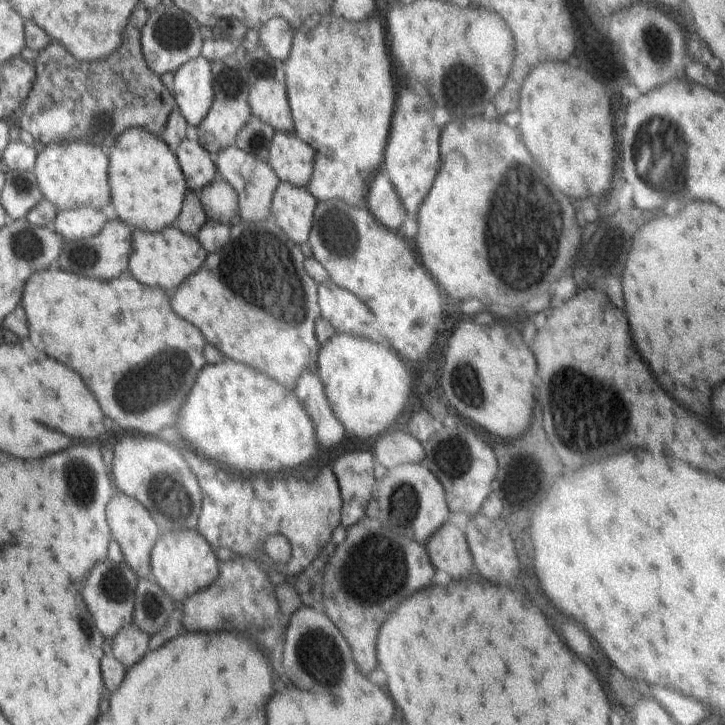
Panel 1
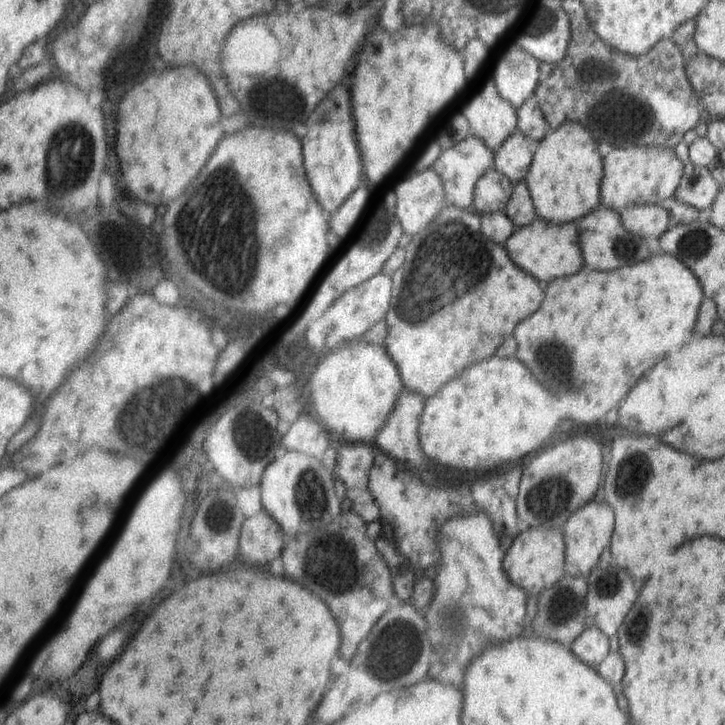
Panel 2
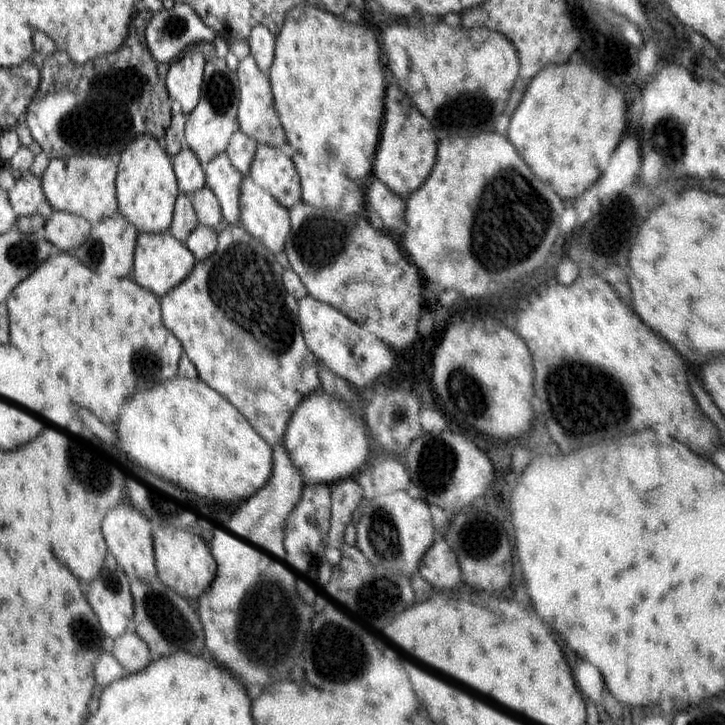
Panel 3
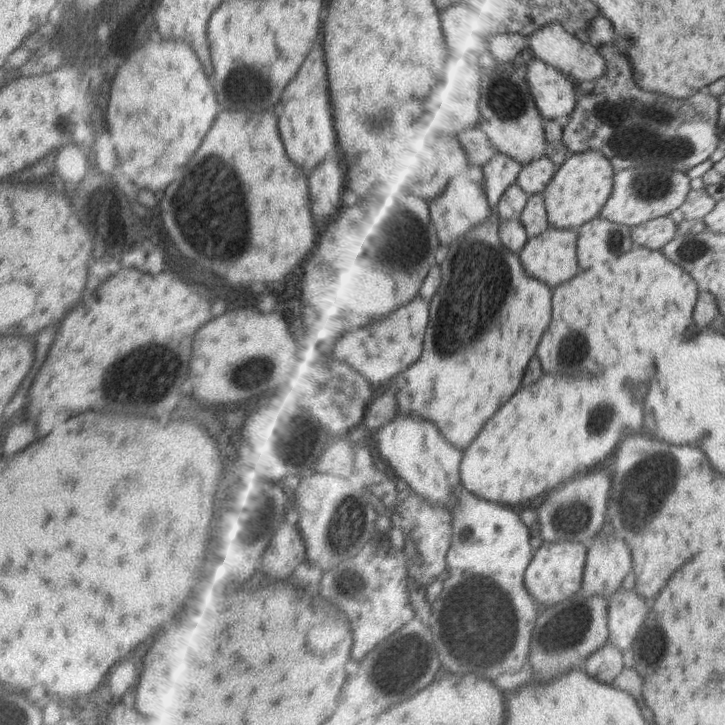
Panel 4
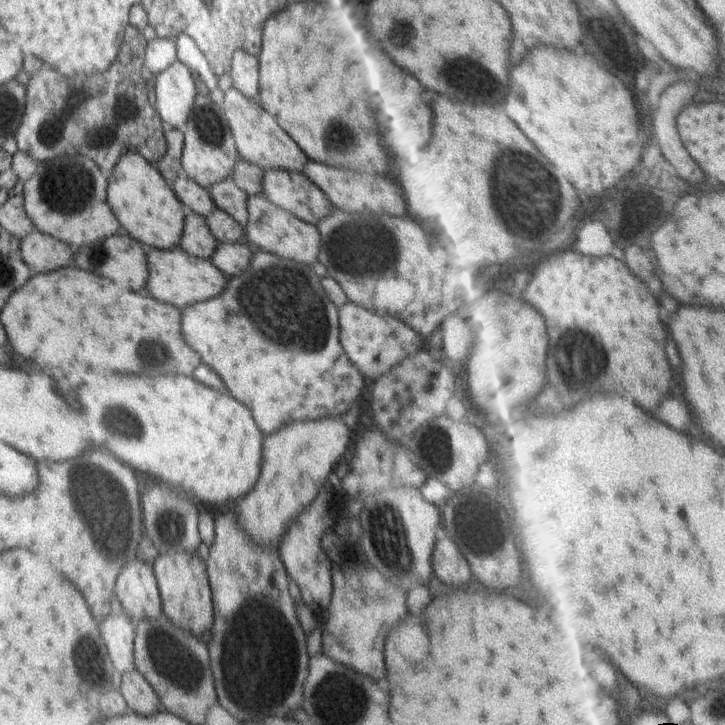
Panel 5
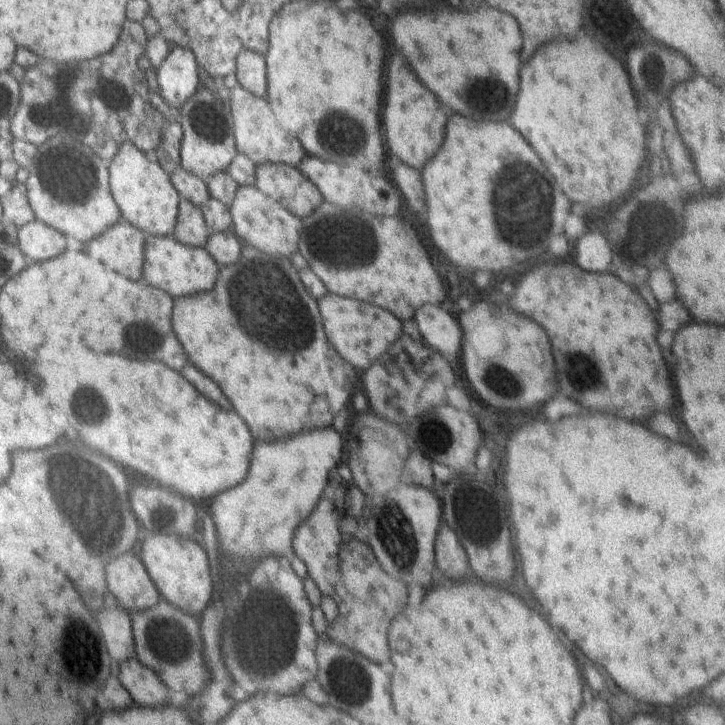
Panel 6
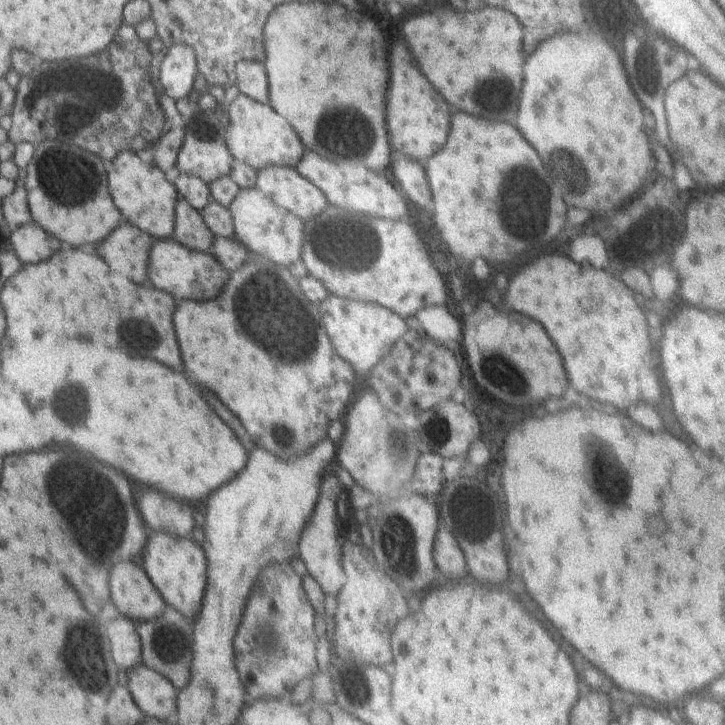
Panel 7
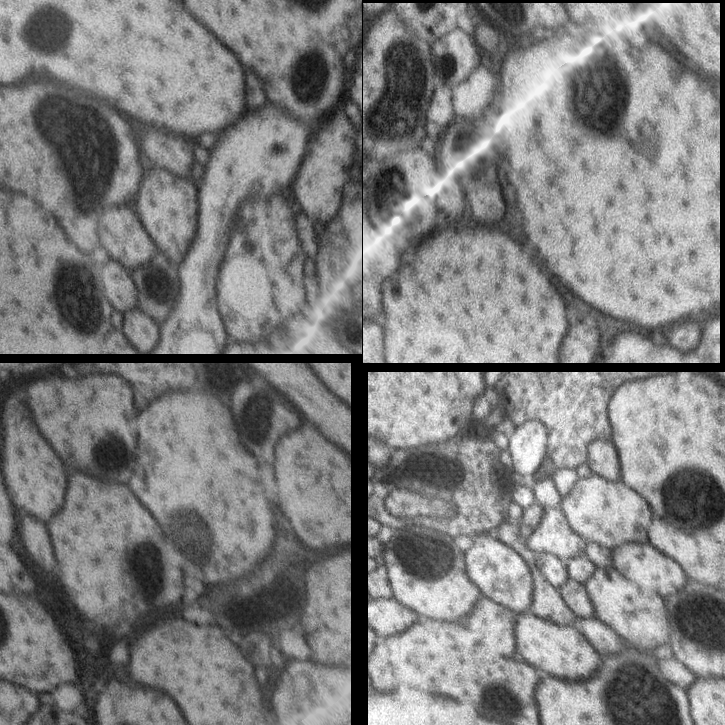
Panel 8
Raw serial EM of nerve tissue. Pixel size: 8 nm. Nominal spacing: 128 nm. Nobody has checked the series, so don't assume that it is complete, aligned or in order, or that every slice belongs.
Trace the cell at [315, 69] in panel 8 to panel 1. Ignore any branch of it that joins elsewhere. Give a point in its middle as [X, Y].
[254, 301]

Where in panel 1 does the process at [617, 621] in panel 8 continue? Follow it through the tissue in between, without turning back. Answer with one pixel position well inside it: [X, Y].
[293, 207]

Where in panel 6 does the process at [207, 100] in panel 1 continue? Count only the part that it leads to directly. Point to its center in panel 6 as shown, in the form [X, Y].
[178, 79]

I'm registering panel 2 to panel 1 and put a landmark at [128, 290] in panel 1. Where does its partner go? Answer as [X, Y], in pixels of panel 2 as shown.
[586, 282]

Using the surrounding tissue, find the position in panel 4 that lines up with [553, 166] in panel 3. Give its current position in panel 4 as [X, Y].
[174, 154]

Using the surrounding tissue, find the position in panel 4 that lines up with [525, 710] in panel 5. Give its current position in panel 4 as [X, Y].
[207, 716]

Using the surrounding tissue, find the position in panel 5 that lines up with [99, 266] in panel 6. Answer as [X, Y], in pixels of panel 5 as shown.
[100, 280]

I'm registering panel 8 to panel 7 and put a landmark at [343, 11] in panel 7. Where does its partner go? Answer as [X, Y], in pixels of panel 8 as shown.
[691, 378]

